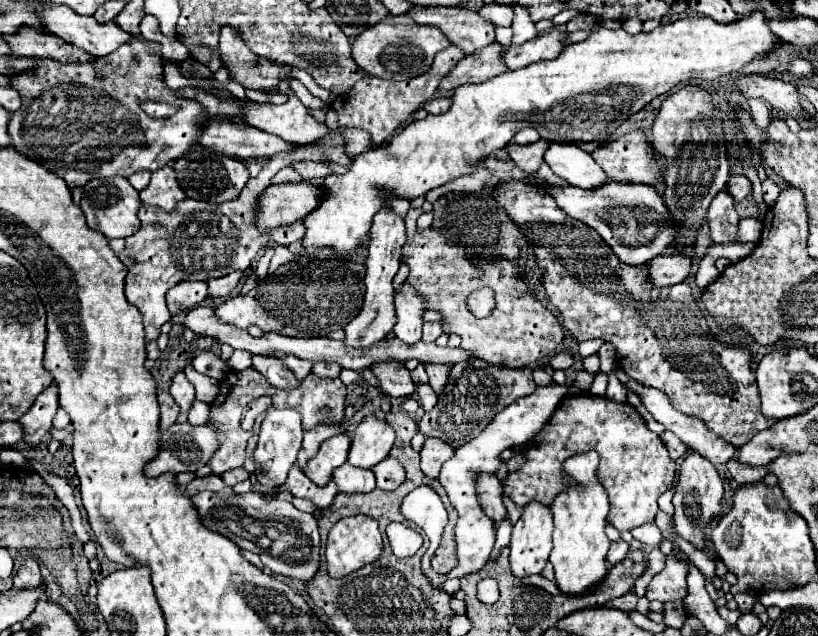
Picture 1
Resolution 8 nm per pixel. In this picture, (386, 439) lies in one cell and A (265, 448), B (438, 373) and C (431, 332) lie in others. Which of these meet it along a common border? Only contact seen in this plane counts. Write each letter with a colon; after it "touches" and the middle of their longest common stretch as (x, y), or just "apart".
A: apart
B: apart
C: apart

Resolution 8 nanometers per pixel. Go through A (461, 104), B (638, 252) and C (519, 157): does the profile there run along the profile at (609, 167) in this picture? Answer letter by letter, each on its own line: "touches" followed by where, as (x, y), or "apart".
A: touches (598, 146)
B: touches (633, 183)
C: apart

